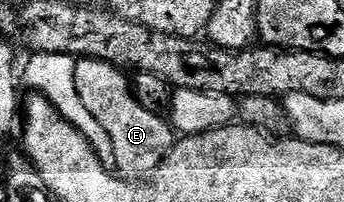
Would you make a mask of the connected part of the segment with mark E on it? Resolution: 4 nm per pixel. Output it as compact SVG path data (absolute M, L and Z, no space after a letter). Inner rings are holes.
M79 59L75 64L77 93L85 109L97 117L97 125L105 129L113 145L113 163L119 166L118 174L139 181L150 176L162 163L163 156L171 150L177 135L162 114L145 109L136 101L132 84L123 75L126 74L120 68L100 59Z

